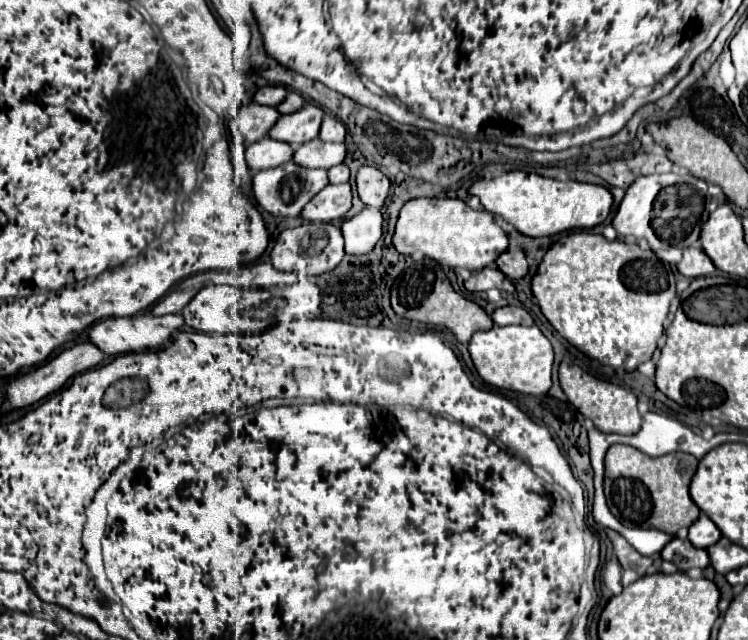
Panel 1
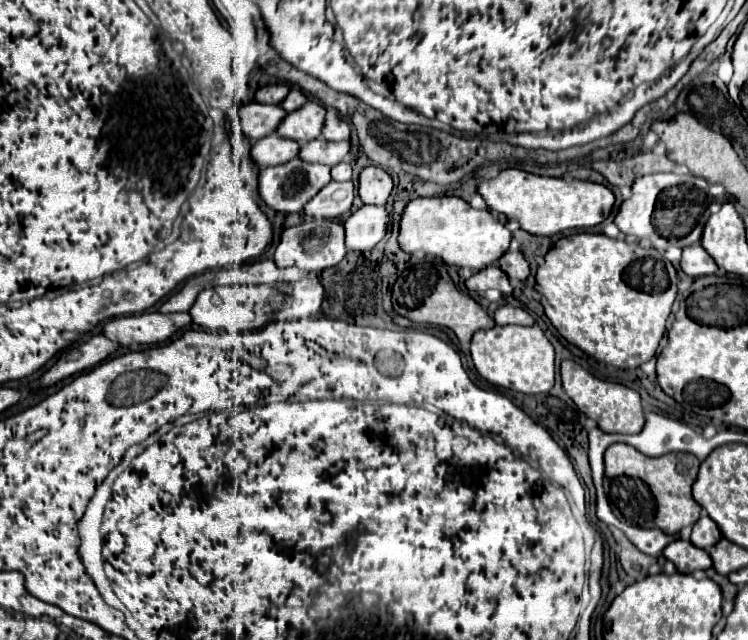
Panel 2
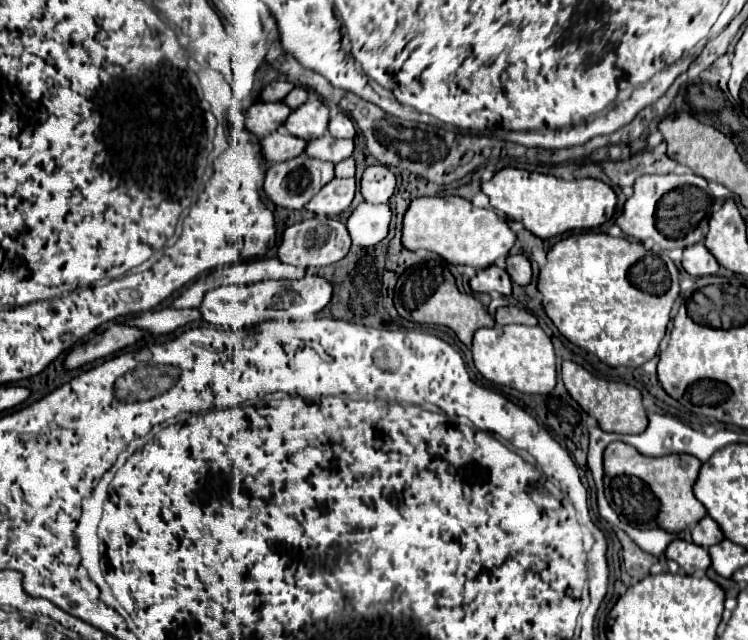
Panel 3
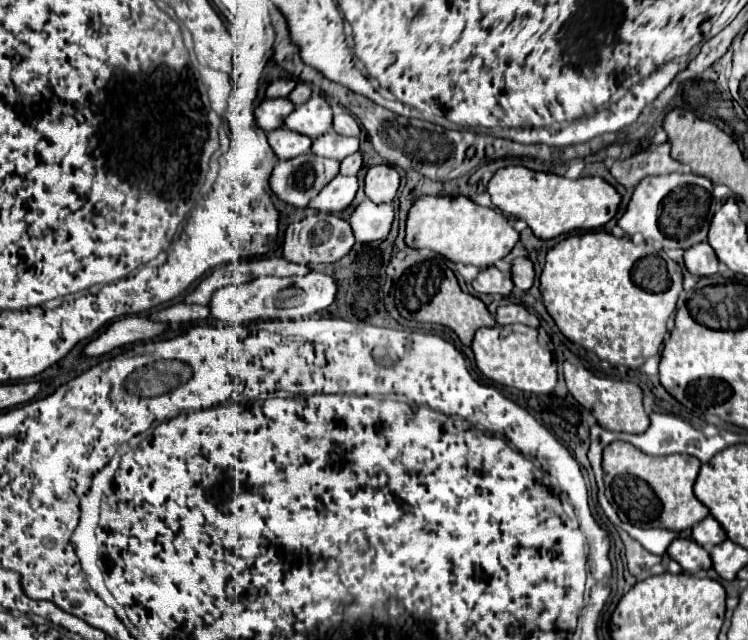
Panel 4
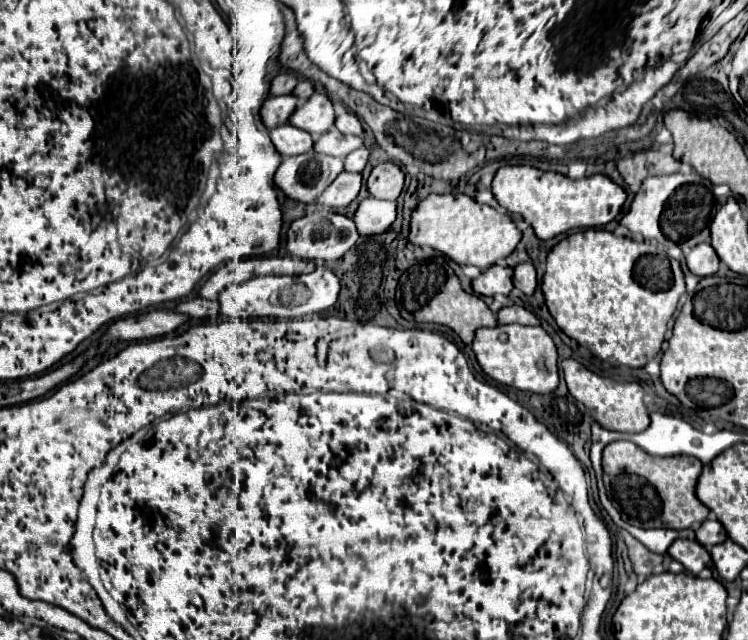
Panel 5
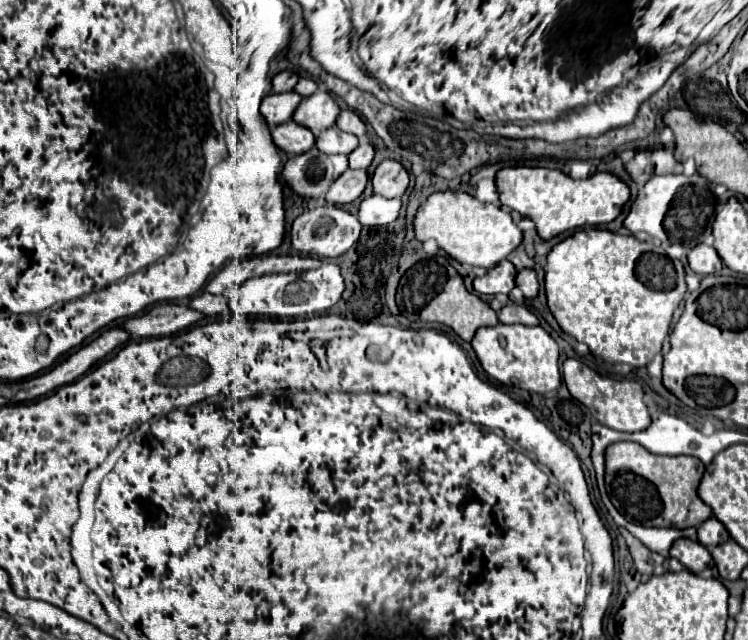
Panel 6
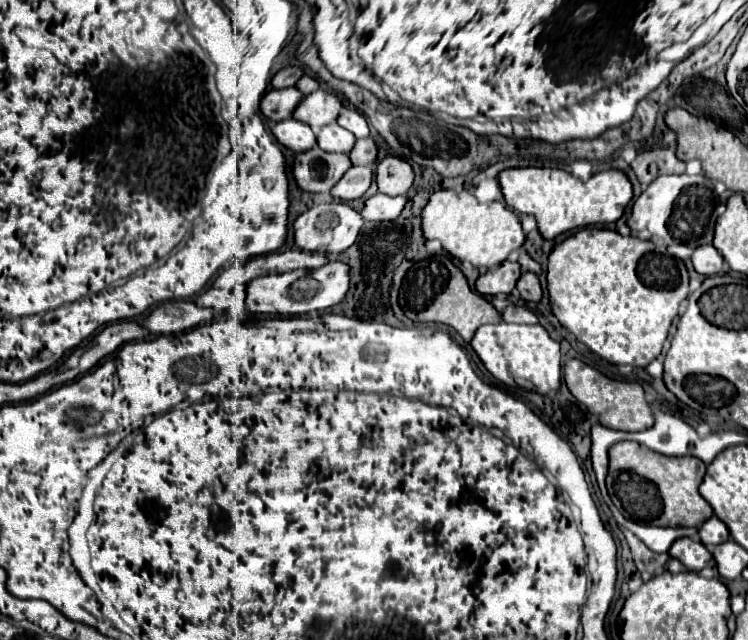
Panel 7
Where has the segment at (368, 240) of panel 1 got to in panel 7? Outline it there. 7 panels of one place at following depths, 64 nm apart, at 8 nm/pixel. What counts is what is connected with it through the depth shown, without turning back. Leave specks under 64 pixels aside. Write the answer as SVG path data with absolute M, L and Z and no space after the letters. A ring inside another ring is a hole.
M378 192L376 196L366 200L362 216L364 220L370 222L386 222L398 218L404 206L406 206L406 196L384 196L382 192Z

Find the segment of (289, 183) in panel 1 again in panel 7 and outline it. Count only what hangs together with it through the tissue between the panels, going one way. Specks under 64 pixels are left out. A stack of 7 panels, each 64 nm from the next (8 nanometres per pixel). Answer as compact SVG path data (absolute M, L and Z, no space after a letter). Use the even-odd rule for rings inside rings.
M314 146L296 154L294 178L306 192L330 192L350 166L352 162L348 154L324 152L322 148Z

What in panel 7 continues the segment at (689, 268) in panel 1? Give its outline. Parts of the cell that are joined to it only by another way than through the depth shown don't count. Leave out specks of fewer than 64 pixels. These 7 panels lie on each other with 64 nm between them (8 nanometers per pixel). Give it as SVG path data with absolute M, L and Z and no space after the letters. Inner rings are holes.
M712 244L696 248L694 256L692 256L692 262L694 262L694 270L698 274L704 274L704 276L720 274L722 266L724 266L724 258L720 256L720 252Z

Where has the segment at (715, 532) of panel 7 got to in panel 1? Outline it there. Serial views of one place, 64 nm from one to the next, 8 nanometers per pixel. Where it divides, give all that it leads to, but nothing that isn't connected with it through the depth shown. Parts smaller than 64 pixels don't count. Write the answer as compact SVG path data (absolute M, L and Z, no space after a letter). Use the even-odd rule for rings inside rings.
M700 514L698 520L690 526L688 540L690 540L696 548L710 548L710 546L716 544L720 538L722 538L722 534L720 534L718 526L716 526L706 514Z

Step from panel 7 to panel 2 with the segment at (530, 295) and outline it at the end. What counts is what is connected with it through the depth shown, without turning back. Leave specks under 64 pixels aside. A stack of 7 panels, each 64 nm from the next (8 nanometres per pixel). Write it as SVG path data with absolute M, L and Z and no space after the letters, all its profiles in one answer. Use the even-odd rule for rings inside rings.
M510 250L500 258L500 268L508 274L508 278L512 280L526 280L530 276L530 266L526 262L526 258L522 256L522 252L518 250Z

